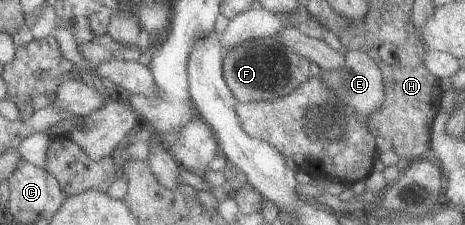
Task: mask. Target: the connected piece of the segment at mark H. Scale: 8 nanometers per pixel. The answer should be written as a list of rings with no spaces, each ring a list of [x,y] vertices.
[[[421,42],[410,44],[406,47],[400,47],[397,53],[397,63],[388,65],[377,58],[377,65],[381,70],[384,81],[385,99],[382,106],[367,121],[367,129],[372,135],[388,137],[393,142],[394,150],[399,152],[399,157],[406,158],[408,161],[425,159],[429,157],[429,142],[431,141],[432,123],[441,109],[441,85],[440,80],[432,76],[424,67],[426,48]]]

